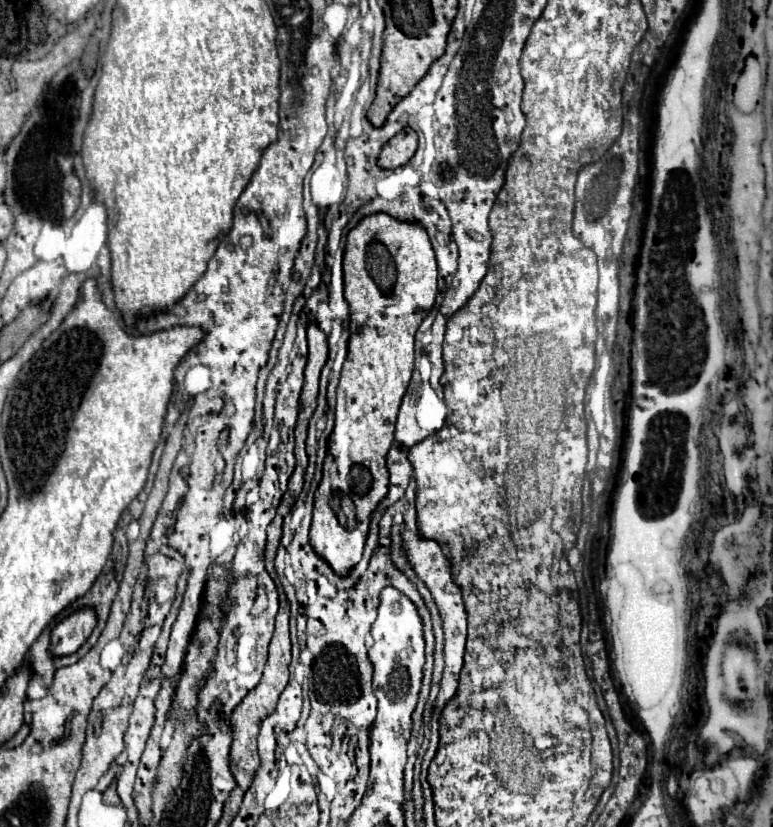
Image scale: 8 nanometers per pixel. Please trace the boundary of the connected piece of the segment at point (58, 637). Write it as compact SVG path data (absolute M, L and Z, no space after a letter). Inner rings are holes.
M90 607L76 609L68 617L64 617L60 623L56 623L56 627L52 629L50 653L54 657L76 653L82 647L82 643L90 637L96 623L98 623L98 617L94 609Z

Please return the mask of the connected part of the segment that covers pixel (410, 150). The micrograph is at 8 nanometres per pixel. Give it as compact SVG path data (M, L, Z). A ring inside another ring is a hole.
M406 129L392 137L384 147L378 157L378 167L380 169L396 169L406 165L418 149L418 135L412 129Z

